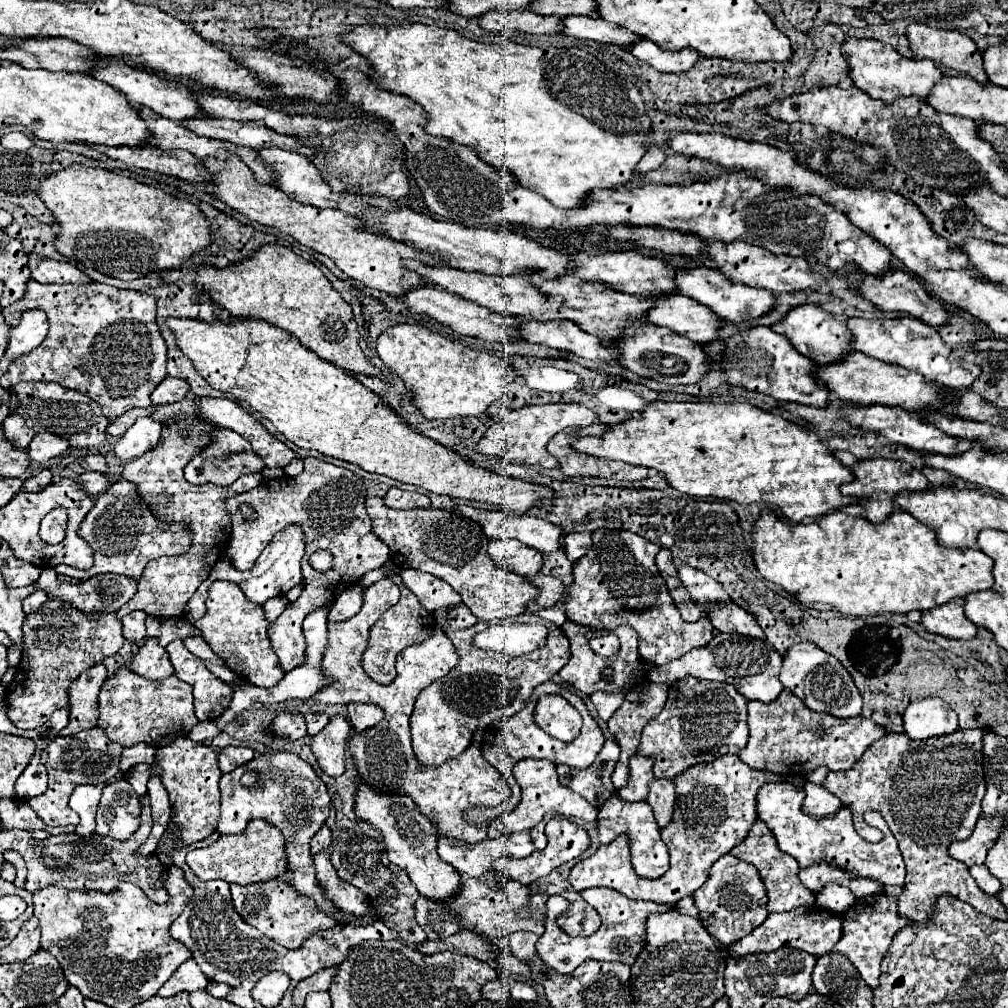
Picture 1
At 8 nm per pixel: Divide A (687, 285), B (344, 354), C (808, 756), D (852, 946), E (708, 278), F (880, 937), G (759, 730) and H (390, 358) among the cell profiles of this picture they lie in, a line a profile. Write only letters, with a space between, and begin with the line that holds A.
A E
B
C G
D F
H

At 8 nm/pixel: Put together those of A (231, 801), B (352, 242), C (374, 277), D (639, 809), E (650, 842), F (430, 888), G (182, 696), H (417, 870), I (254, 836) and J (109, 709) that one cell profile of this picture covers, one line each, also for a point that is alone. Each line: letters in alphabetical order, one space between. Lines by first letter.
A
B C
D E
F H
G J
I

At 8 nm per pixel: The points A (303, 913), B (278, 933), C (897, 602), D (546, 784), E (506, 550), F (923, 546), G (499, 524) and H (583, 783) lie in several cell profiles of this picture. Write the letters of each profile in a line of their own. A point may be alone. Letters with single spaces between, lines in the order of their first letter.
A B
C F
D
E
G
H

